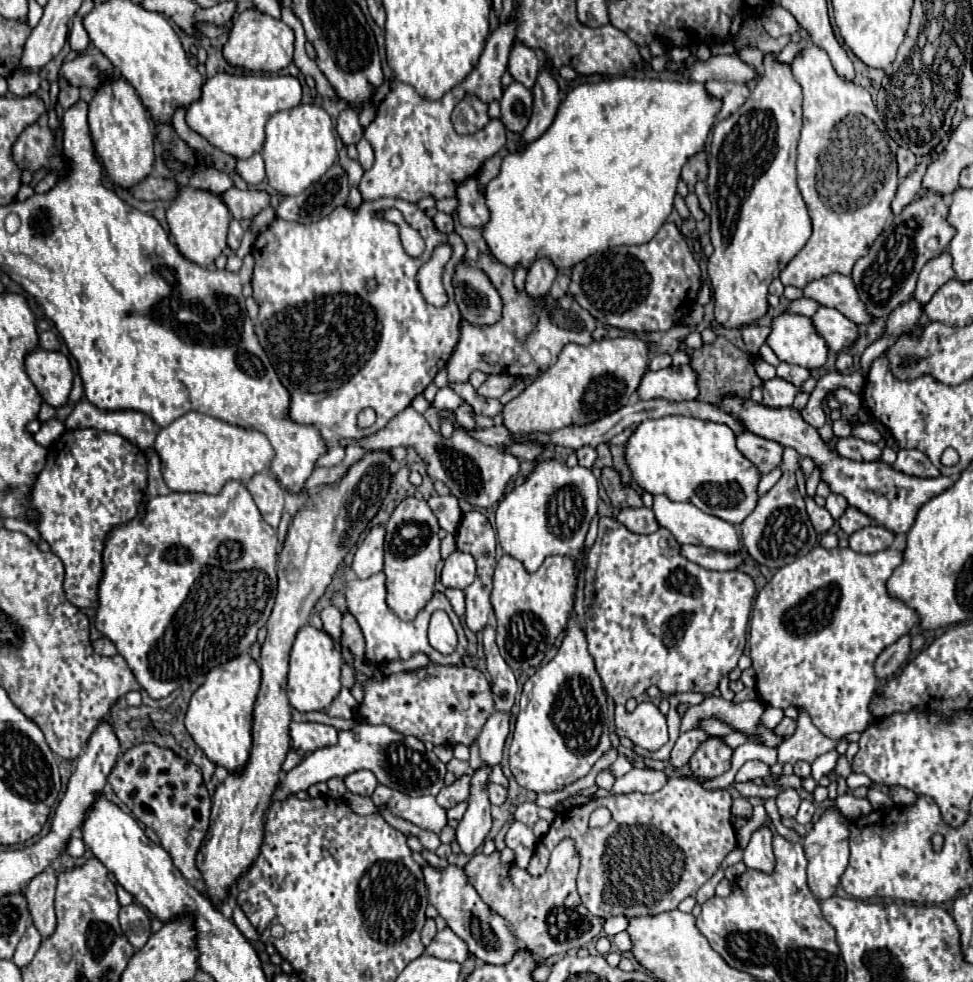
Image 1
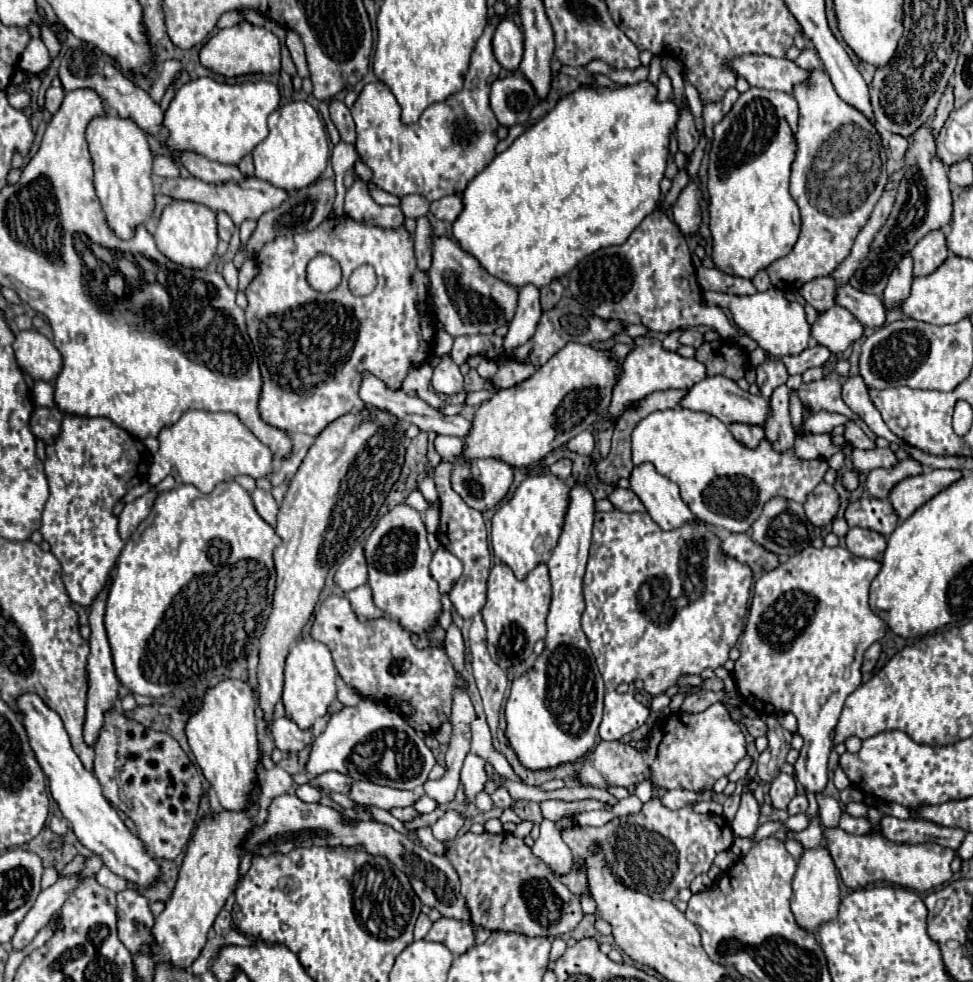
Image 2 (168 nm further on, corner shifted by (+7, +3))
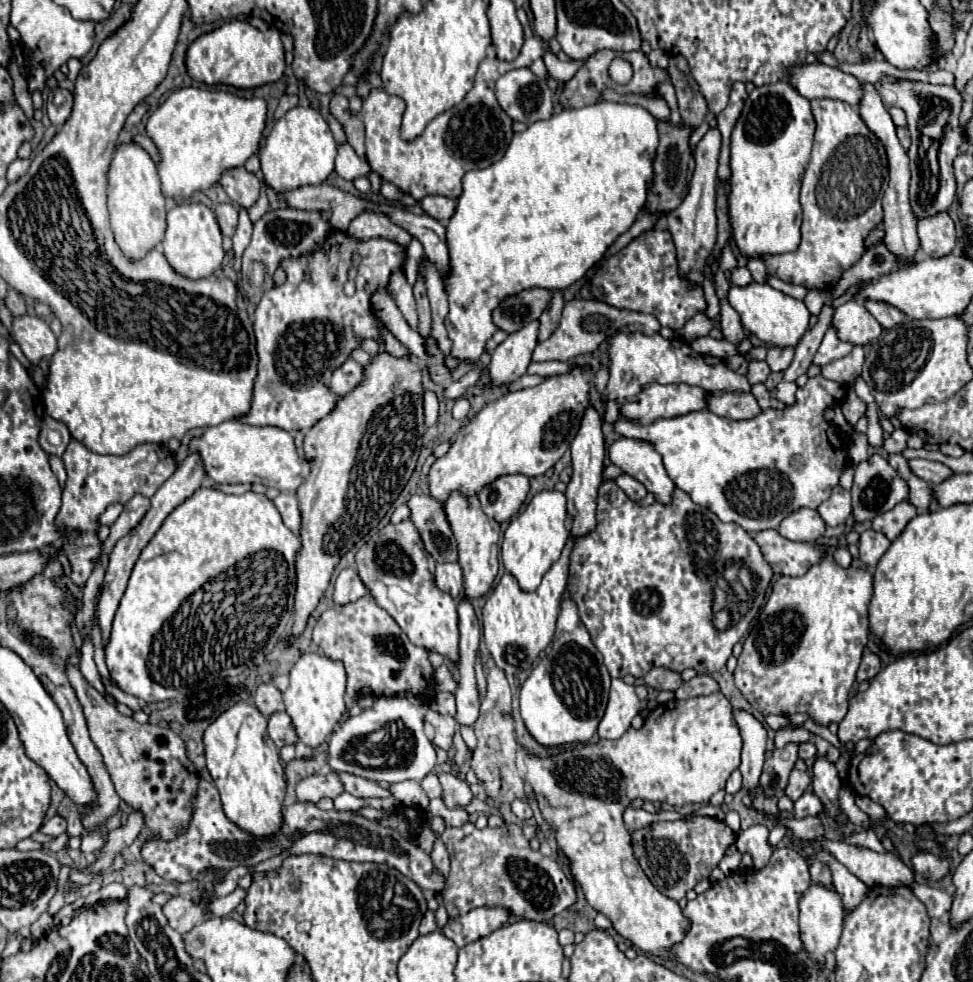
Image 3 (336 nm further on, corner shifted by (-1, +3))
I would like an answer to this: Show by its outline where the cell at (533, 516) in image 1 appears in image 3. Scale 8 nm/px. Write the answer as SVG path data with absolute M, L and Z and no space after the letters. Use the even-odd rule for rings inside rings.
M542 491L510 521L502 541L502 563L506 571L518 579L522 591L534 591L540 585L542 575L558 561L566 539L566 497L558 491Z

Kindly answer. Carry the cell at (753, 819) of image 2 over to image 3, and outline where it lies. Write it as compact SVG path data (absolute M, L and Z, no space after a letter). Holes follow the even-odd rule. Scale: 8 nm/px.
M734 709L734 721L740 729L744 749L742 749L742 763L740 763L740 773L744 777L744 789L752 791L758 787L760 771L764 765L764 753L766 753L766 727L762 721L758 721L754 715L742 709Z

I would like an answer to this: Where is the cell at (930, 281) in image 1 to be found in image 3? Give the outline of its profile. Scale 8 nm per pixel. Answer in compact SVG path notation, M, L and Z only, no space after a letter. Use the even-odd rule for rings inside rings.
M946 211L932 215L932 219L918 219L918 239L920 247L930 257L950 255L956 247L956 227Z

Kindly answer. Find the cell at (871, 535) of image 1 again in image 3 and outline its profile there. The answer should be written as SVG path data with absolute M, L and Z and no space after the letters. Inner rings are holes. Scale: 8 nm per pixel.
M868 529L860 535L860 561L868 567L874 567L880 561L880 557L888 551L888 547L890 541L884 533Z

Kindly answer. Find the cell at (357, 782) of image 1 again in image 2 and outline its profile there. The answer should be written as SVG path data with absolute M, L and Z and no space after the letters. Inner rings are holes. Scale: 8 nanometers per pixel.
M328 771L328 773L318 775L310 781L310 785L314 785L314 787L320 785L326 791L338 791L338 793L344 793L344 795L348 795L352 783L354 783L354 779L348 779L348 775L340 775L338 771Z

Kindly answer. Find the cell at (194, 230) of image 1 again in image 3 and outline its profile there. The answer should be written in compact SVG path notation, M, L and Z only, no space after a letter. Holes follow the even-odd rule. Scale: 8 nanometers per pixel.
M182 203L168 211L168 227L162 241L162 253L170 267L186 279L204 279L214 275L224 259L222 233L214 211L202 203Z

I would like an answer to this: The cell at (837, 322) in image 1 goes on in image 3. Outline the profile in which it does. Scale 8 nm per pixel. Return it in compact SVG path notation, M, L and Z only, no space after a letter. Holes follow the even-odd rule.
M848 301L836 309L834 327L838 329L840 339L852 345L874 343L884 335L884 327L858 301Z

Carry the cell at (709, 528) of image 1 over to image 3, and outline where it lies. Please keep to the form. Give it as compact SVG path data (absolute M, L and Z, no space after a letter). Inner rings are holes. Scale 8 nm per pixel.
M620 437L608 447L608 457L624 473L632 475L650 493L654 493L656 501L670 503L674 483L668 477L660 453L652 447L652 443L644 443L642 439Z

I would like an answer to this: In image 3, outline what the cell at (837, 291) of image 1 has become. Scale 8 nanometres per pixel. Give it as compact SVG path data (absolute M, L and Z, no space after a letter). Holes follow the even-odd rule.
M864 301L864 305L866 305L866 309L880 321L880 325L886 327L886 329L896 327L896 325L900 325L900 323L906 319L906 315L904 315L900 309L888 305L888 303L880 303L880 301Z

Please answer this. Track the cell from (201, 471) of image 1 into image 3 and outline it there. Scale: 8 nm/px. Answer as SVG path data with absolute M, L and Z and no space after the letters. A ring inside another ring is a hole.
M224 421L208 427L202 437L190 441L190 451L198 451L206 475L216 483L262 483L278 491L296 491L310 473L312 461L300 455L294 437L278 427L254 427L242 421Z

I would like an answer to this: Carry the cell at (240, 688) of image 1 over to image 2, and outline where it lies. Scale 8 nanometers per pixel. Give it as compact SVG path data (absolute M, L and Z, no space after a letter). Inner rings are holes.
M224 679L206 689L200 707L186 721L188 745L200 765L204 777L214 787L220 805L228 811L238 811L248 805L248 795L256 785L258 739L256 739L256 699L248 681Z

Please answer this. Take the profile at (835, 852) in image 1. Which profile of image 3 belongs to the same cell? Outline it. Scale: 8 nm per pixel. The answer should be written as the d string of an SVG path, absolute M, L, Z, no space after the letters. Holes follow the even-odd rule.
M812 885L800 899L800 939L804 943L804 949L808 951L808 957L814 963L824 965L826 955L832 953L838 947L840 935L842 935L842 921L844 921L844 907L838 897L838 893L822 887Z

